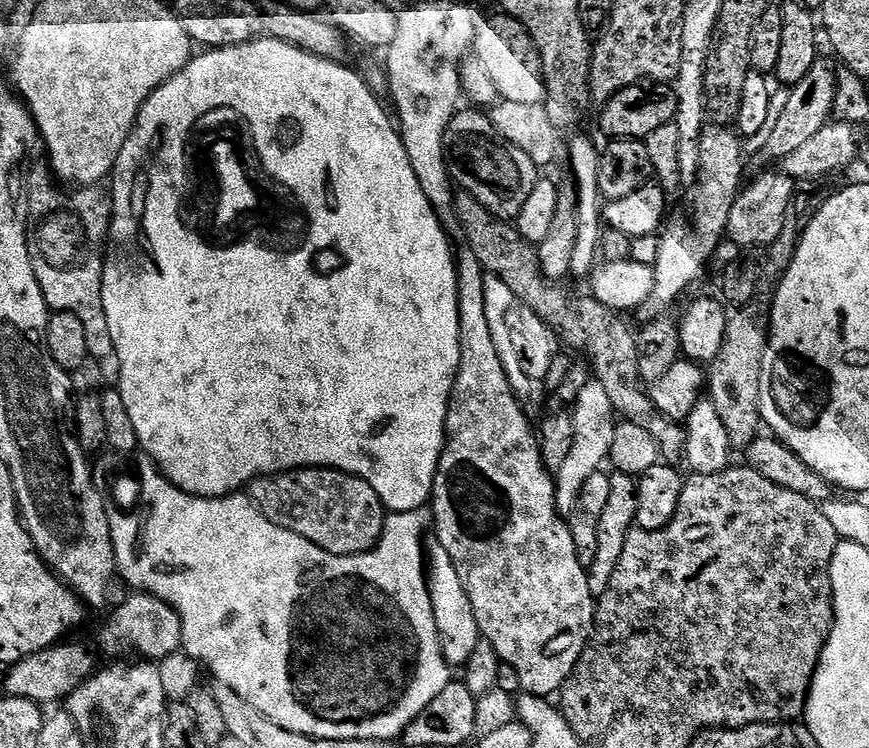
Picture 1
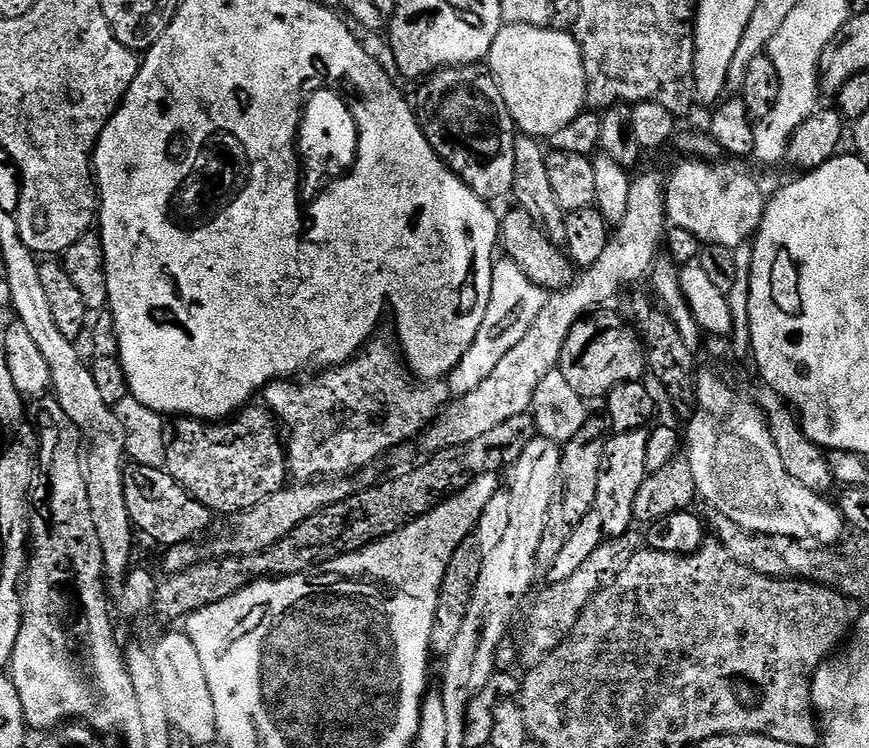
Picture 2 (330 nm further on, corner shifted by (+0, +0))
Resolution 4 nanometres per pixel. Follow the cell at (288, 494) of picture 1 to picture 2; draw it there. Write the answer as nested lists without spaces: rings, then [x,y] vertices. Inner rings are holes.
[[[245,406],[231,418],[223,422],[205,422],[191,418],[175,421],[176,429],[171,429],[170,439],[166,444],[166,471],[185,488],[202,506],[214,514],[232,512],[239,514],[266,502],[278,494],[290,480],[290,457],[282,443],[282,432],[276,418],[263,406]]]

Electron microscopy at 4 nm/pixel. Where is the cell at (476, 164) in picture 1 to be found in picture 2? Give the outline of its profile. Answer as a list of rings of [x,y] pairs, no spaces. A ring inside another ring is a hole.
[[[480,64],[442,68],[420,86],[414,99],[416,118],[430,146],[448,169],[483,200],[497,202],[504,195],[507,197],[514,186],[517,133],[491,72]]]

